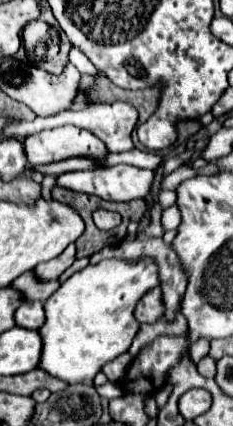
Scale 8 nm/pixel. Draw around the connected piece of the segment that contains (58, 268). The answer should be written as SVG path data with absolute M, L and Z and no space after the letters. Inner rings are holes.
M69 244L69 248L59 258L53 258L45 264L39 264L37 272L41 272L41 276L45 276L45 280L59 278L73 262L75 262L75 244Z

